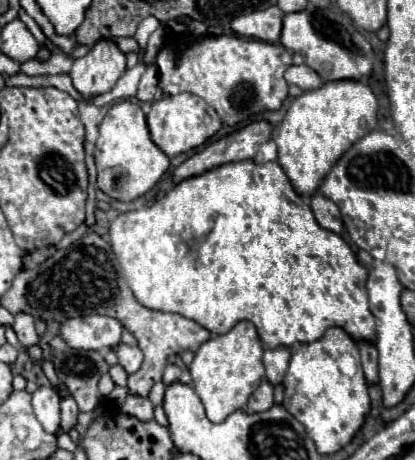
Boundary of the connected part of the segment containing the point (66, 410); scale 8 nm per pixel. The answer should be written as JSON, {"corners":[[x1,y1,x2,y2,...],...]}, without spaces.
{"corners":[[67,393,67,395,61,399,61,427,63,427,65,433,67,433,69,429,73,429,73,425,77,423,77,413,79,413,77,403,75,403,73,395]]}

